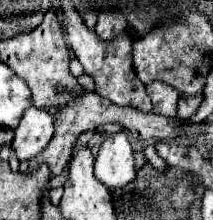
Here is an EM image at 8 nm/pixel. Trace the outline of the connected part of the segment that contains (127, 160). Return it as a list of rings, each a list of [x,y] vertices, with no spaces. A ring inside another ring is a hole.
[[[125,133],[109,135],[99,149],[95,159],[95,177],[109,189],[125,187],[137,175],[131,143]]]

